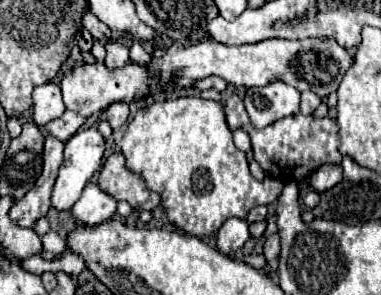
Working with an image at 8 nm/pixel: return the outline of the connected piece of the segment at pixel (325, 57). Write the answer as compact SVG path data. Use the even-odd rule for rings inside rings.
M305 38L305 40L263 40L257 44L225 46L215 40L203 40L193 46L173 44L171 48L157 48L149 66L127 62L123 68L109 70L105 64L83 64L65 74L61 88L65 108L81 116L91 116L113 102L131 102L137 96L149 92L173 92L173 80L179 80L183 88L189 88L195 80L211 74L225 78L233 86L263 86L273 80L283 80L295 86L299 92L311 90L325 98L337 90L341 78L351 68L353 56L329 38ZM181 70L181 74L179 74ZM165 88L165 90L163 90Z

